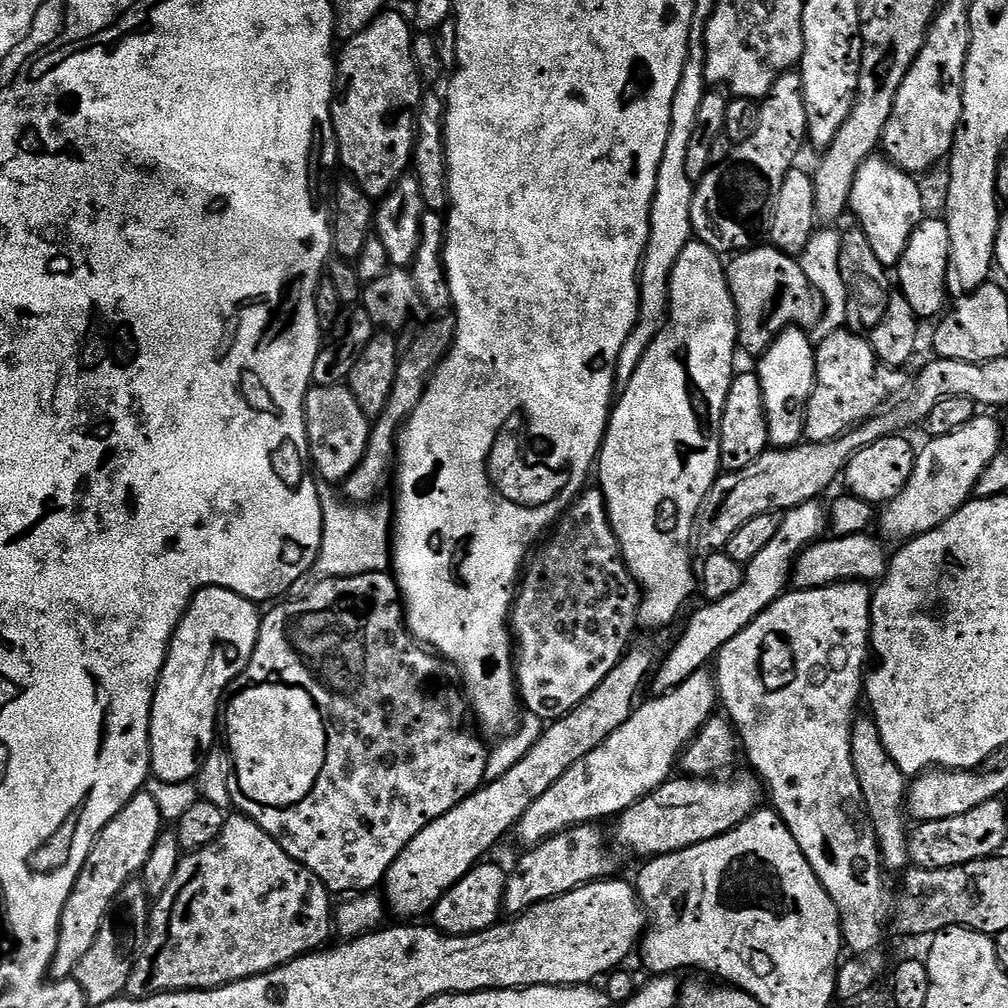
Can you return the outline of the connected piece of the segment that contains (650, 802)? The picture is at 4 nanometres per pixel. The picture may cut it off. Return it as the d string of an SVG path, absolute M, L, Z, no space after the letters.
M745 770L731 776L701 778L680 774L669 778L662 786L620 813L615 821L617 846L636 856L651 858L665 856L731 832L759 809L760 796L764 794L763 783L755 773Z

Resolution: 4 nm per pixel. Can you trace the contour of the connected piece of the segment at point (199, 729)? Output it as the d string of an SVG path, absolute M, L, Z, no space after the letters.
M202 588L192 597L188 611L180 619L176 633L172 636L172 643L168 646L164 669L160 672L160 681L156 683L156 697L152 700L152 728L148 732L148 738L152 745L150 772L155 779L164 783L186 783L199 777L204 760L217 743L215 740L216 732L218 736L222 701L235 685L236 679L248 669L248 663L256 649L262 619L261 613L256 613L256 608L253 601L225 588Z

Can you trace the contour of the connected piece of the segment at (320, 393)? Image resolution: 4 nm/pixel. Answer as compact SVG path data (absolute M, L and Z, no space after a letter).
M339 384L309 387L308 396L304 400L304 421L308 431L310 464L319 479L337 482L347 480L362 462L372 433L372 424L357 406L352 389Z

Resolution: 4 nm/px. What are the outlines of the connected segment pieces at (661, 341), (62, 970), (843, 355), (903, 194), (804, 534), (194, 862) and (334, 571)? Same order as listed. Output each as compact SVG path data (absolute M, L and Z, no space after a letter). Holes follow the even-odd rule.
M693 239L682 250L672 271L664 327L645 350L630 382L623 385L608 417L608 429L598 457L599 487L608 507L608 521L620 543L631 579L642 593L639 619L652 628L670 623L698 588L698 572L695 567L692 569L694 529L704 500L722 472L720 427L726 394L730 394L732 378L738 372L736 352L736 307L728 289L725 261L721 253Z
M146 790L136 792L100 831L74 882L74 890L70 890L70 898L66 898L64 917L60 923L60 945L56 948L50 969L53 981L69 979L75 973L78 962L86 958L86 953L98 938L98 930L102 930L104 919L112 909L113 900L128 880L143 873L161 831L162 817L158 802Z
M852 330L830 334L815 345L816 385L804 419L804 440L809 444L830 442L871 420L904 384L903 371L884 367L867 339L848 331Z
M880 154L868 156L854 178L851 215L856 215L855 223L863 229L870 240L871 249L885 270L895 269L899 265L914 230L925 219L924 196L916 180L915 175L904 172Z
M811 500L796 508L789 508L783 513L778 534L774 534L774 539L767 544L766 550L762 550L762 554L758 554L758 558L754 558L754 562L746 566L742 586L738 586L738 590L734 590L734 594L728 594L726 598L701 603L701 608L689 618L684 633L677 638L676 645L669 650L668 657L661 664L659 661L651 677L650 685L652 684L656 696L665 696L682 682L686 682L690 674L707 669L713 663L716 653L722 650L722 646L726 646L726 642L730 642L730 638L742 634L742 630L746 630L746 626L750 626L750 622L754 622L758 614L762 614L776 599L784 595L800 553L809 544L821 539L829 527L829 517L822 505L823 503Z
M232 814L225 819L222 826L222 834L214 838L206 846L202 846L196 852L181 855L178 870L174 870L174 878L170 878L170 886L158 897L150 908L150 919L148 922L148 939L144 941L143 949L136 957L136 964L130 974L130 982L126 989L127 995L134 1000L145 1000L151 996L157 996L163 992L201 992L207 988L220 988L223 984L233 984L239 980L245 980L251 976L257 976L263 972L269 972L275 968L281 968L291 960L299 956L307 956L308 953L323 949L329 943L328 935L334 932L334 900L333 893L328 887L316 877L306 866L302 866L258 822L254 822L249 816Z
M340 500L323 501L324 529L322 546L316 559L315 575L357 576L367 572L383 572L390 564L390 520L379 516L368 506L353 506ZM341 500L341 501L340 501ZM344 503L344 504L343 504Z

